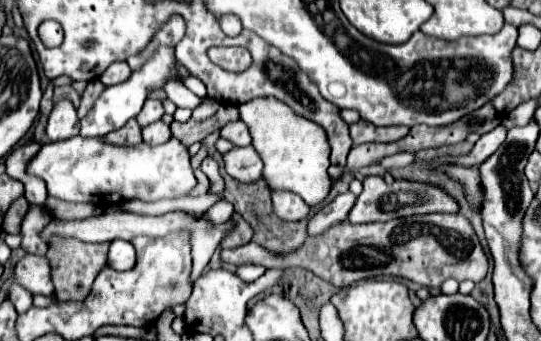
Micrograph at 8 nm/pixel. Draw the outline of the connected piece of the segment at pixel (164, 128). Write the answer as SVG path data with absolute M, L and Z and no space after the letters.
M155 121L155 123L151 123L151 125L147 125L147 127L143 129L143 141L149 143L149 145L161 145L161 143L165 143L169 137L171 137L169 125L165 125L163 121Z

